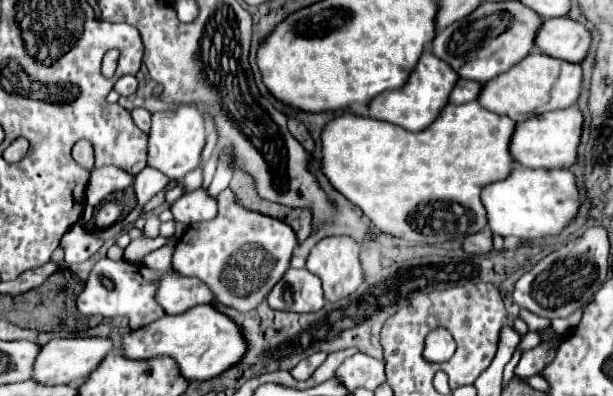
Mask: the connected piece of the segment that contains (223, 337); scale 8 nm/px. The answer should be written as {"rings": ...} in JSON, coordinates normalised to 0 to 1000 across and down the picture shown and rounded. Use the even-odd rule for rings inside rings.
{"rings":[[[347,765],[321,770],[295,795],[269,795],[266,806],[204,846],[201,871],[204,902],[210,907],[250,907],[256,896],[282,902],[305,957],[357,952],[357,942],[367,942],[367,932],[396,912],[406,881],[396,826],[361,790]]]}

